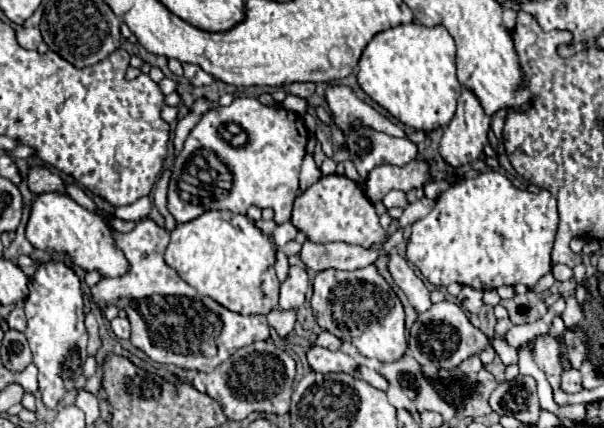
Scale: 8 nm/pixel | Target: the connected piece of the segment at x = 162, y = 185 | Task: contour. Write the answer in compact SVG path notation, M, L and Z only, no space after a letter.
M166 170L166 172L162 174L162 178L158 180L158 184L156 184L156 188L154 188L154 194L152 194L154 206L158 208L158 212L160 212L162 216L168 214L168 210L166 210L166 188L168 188L168 178L170 178L170 170Z

